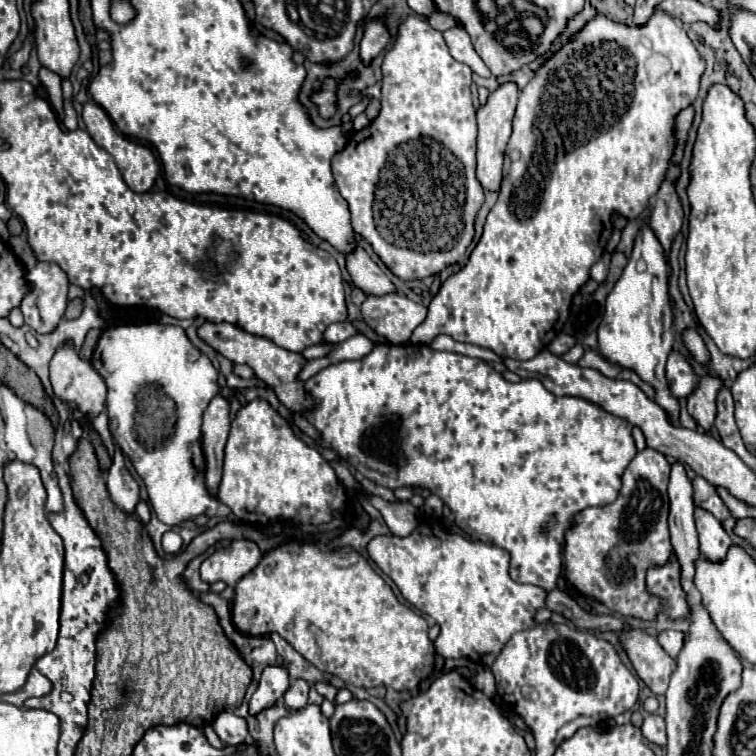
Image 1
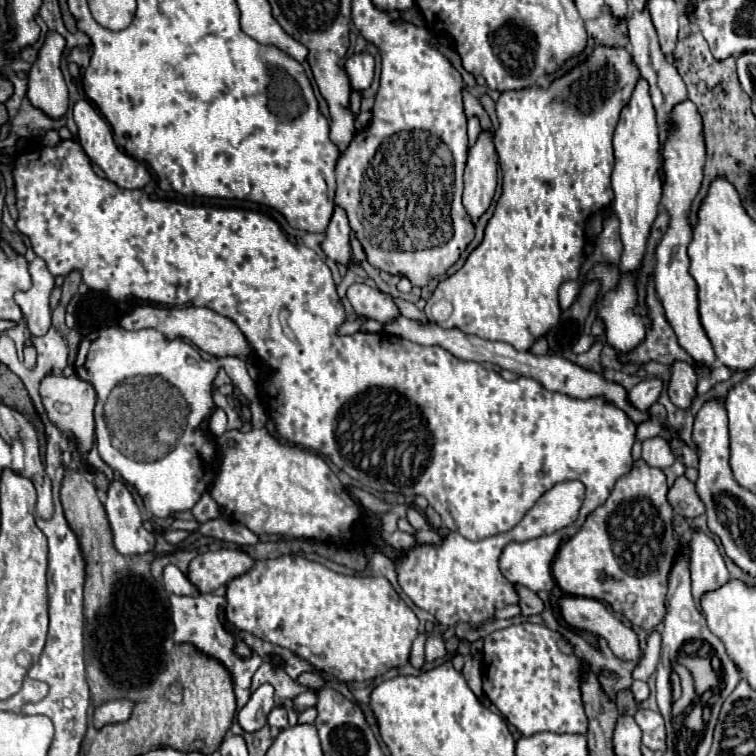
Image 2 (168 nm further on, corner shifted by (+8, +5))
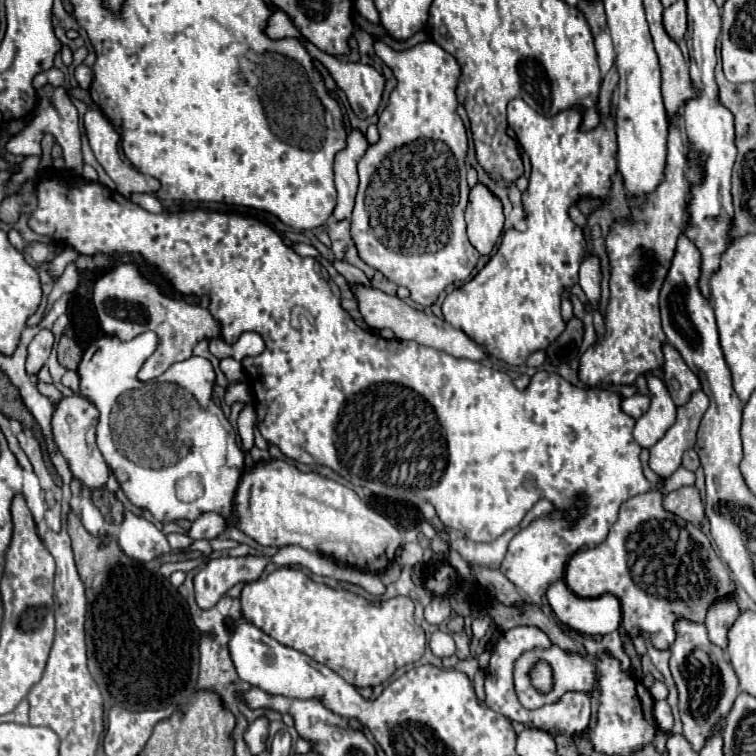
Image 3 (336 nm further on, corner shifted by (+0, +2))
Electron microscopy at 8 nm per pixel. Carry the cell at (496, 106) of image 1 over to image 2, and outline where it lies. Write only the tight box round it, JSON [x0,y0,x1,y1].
[463,132,497,222]

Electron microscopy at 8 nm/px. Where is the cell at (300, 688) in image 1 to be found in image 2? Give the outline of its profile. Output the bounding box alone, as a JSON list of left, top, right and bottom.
[267,708,287,734]

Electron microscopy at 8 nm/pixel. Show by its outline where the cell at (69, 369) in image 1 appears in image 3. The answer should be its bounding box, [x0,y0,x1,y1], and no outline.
[53,395,109,489]

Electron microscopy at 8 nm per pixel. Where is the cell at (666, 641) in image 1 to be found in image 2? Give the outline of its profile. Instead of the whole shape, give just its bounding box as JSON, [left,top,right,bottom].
[633,630,661,682]

